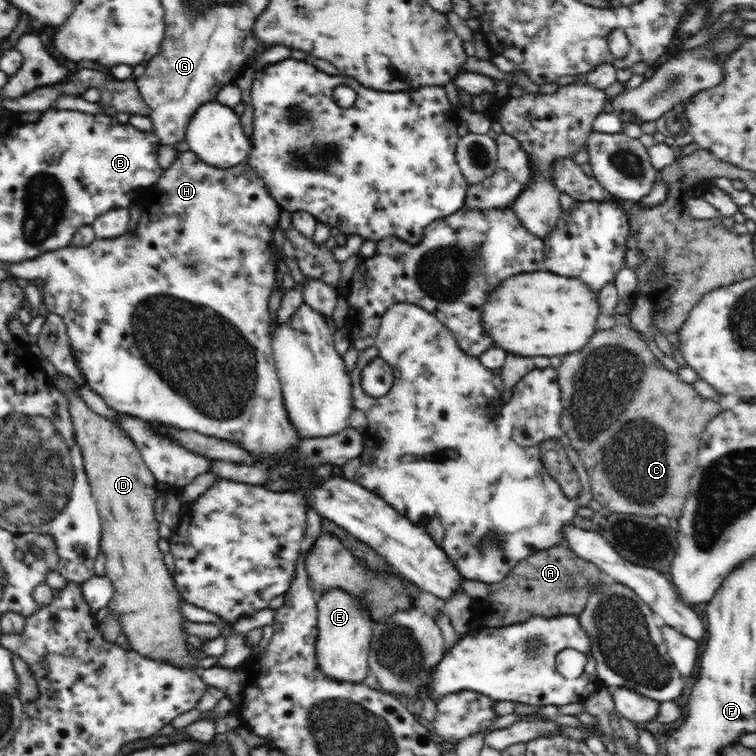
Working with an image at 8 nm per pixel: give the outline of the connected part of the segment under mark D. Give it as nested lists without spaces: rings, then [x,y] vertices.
[[[56,373],[53,376],[54,386],[68,399],[69,413],[72,419],[74,438],[81,448],[85,472],[91,486],[91,493],[96,499],[97,509],[101,518],[102,536],[100,548],[106,557],[105,575],[114,585],[114,597],[108,602],[110,615],[120,619],[122,634],[128,638],[126,645],[130,649],[152,659],[160,659],[180,669],[199,670],[197,660],[192,657],[186,646],[186,634],[181,627],[186,619],[179,611],[181,601],[175,587],[172,574],[164,565],[163,553],[158,549],[159,530],[161,528],[155,515],[154,499],[158,496],[156,478],[147,467],[135,442],[122,433],[118,424],[92,411],[88,403],[80,397],[81,386],[68,375]]]

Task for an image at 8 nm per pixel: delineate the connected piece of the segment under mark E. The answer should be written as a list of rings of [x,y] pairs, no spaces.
[[[339,588],[317,597],[316,662],[326,677],[338,683],[363,683],[368,676],[368,650],[375,623],[360,598],[354,598]]]

